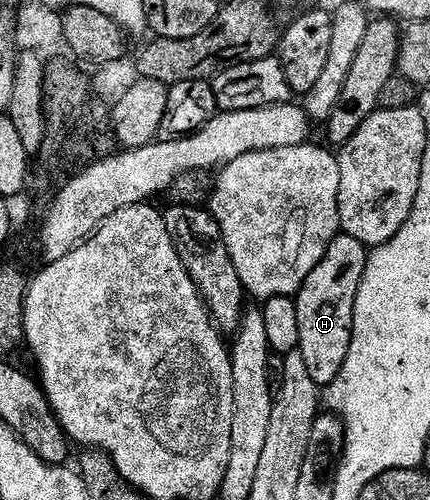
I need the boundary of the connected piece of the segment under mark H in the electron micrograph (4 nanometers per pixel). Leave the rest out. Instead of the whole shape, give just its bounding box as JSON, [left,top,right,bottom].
[296,234,367,386]

